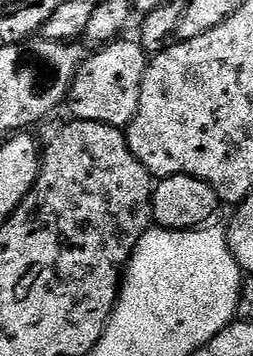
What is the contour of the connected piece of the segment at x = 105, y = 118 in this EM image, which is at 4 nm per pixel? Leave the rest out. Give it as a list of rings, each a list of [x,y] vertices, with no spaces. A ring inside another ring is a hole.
[[[114,40],[92,53],[81,65],[73,86],[69,90],[67,110],[78,122],[98,122],[107,126],[128,128],[135,120],[139,108],[139,96],[143,88],[143,76],[147,65],[147,53],[140,41]]]

